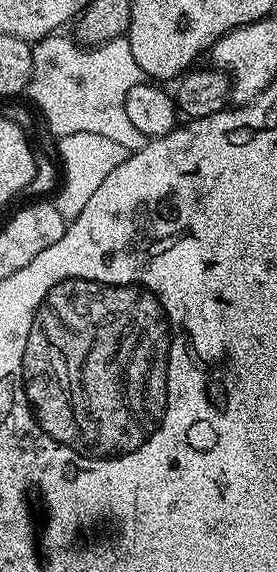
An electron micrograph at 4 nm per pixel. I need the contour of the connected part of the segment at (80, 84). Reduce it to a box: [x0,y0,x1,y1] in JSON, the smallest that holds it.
[26,35,149,151]

